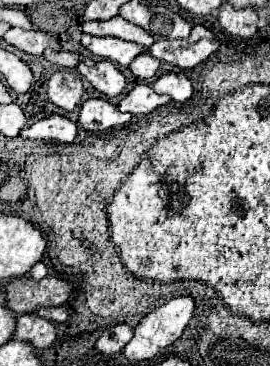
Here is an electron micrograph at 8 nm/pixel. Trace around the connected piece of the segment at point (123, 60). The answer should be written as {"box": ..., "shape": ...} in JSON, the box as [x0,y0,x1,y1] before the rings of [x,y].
{"box":[82,35,146,67],"shape":[[[82,35],[82,45],[96,57],[104,57],[110,59],[112,63],[118,63],[120,67],[130,67],[132,59],[138,57],[140,53],[146,51],[146,47],[136,45],[136,43],[128,43],[128,41],[120,41],[114,37],[92,37],[92,35]]]}

